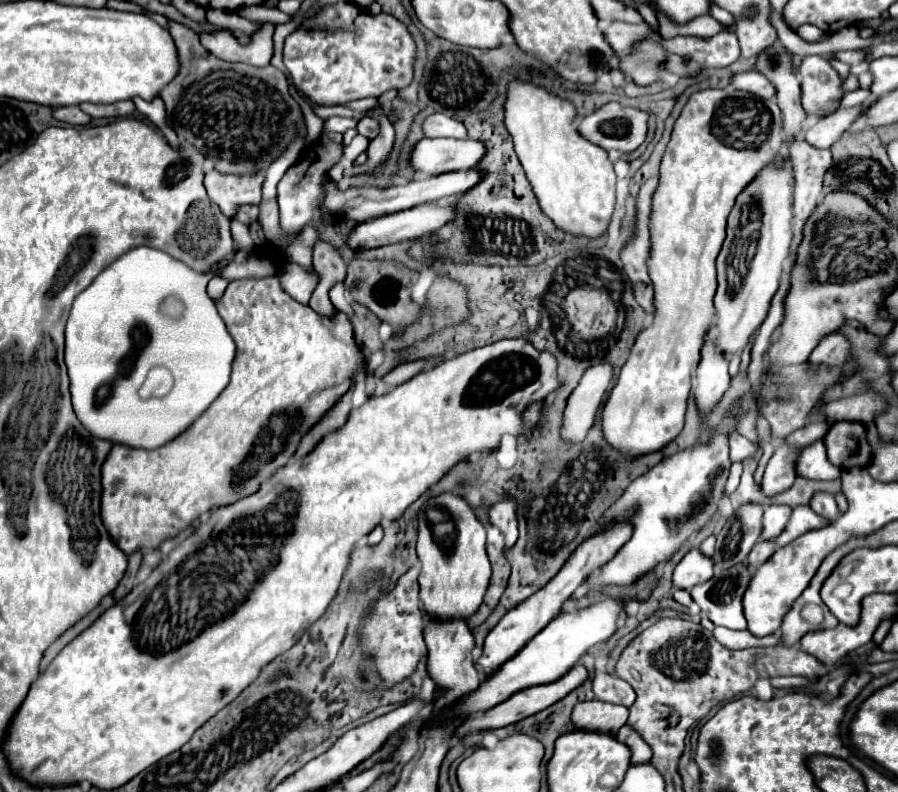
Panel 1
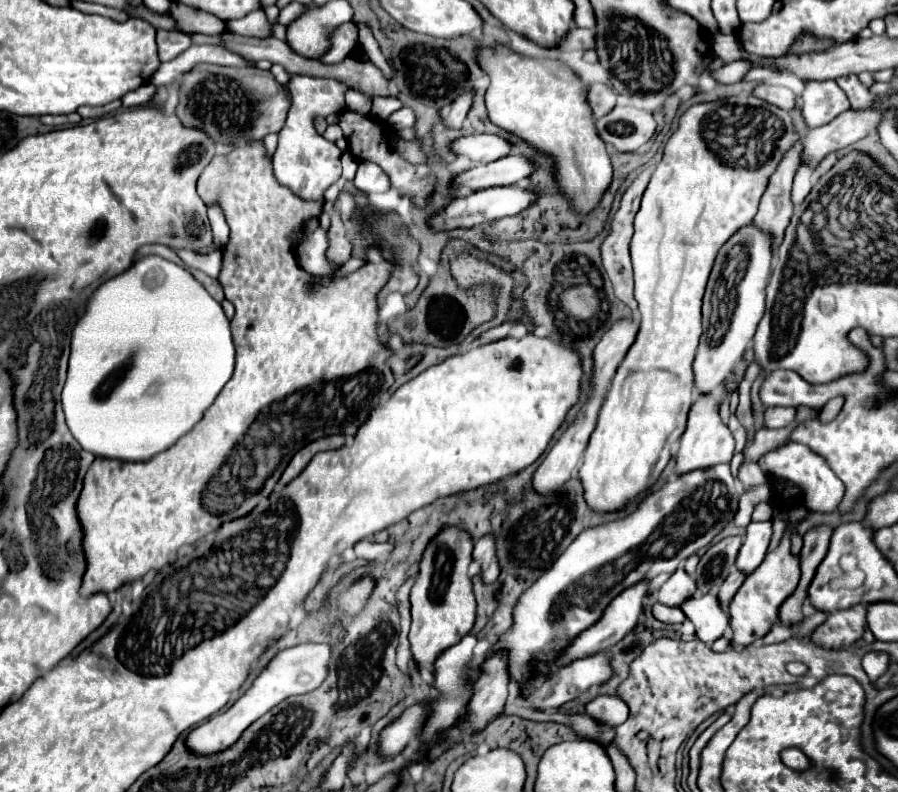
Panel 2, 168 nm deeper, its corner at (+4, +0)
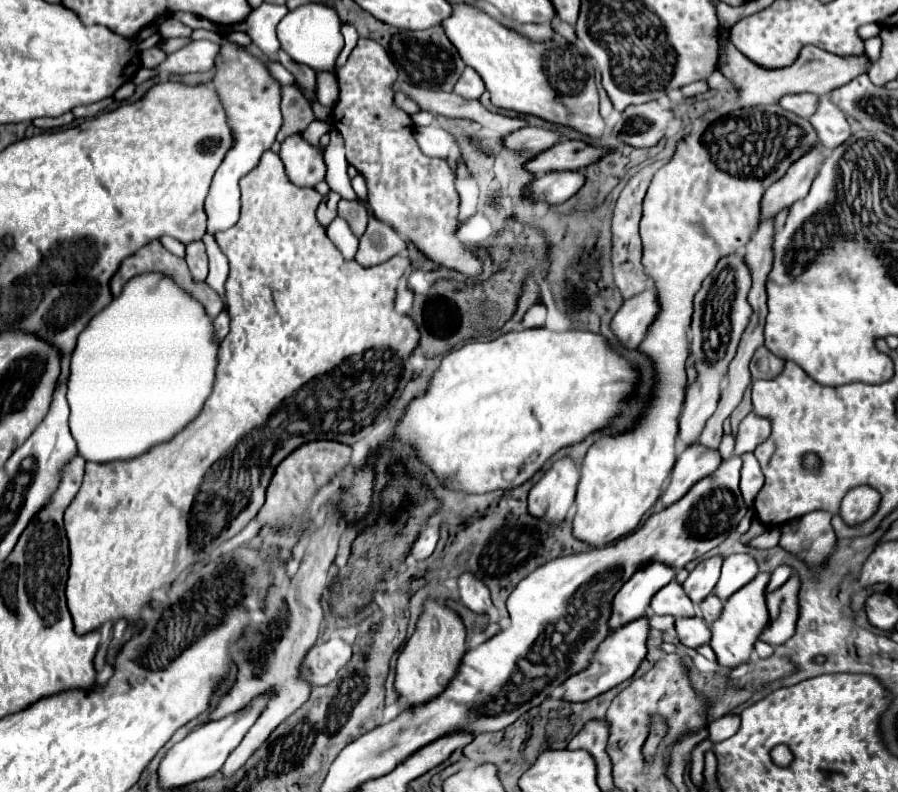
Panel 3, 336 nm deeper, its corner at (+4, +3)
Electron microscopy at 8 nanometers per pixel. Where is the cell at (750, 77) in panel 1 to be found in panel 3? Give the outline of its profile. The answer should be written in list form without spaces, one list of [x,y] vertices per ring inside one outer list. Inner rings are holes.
[[[801,93],[801,95],[785,95],[785,99],[779,101],[779,105],[787,111],[793,111],[795,115],[801,115],[803,119],[809,119],[819,105],[819,97],[813,93]]]

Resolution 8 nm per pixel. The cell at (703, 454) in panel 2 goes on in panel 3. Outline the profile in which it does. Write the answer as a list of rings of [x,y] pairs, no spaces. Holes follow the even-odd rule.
[[[699,443],[697,447],[689,447],[689,451],[681,451],[673,467],[669,485],[661,497],[661,505],[669,507],[677,503],[697,481],[711,475],[719,465],[719,451],[705,451],[705,447],[701,447]]]

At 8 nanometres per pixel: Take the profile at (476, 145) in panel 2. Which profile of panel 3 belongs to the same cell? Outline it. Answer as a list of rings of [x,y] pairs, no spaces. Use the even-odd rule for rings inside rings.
[[[523,127],[505,139],[505,147],[523,149],[527,153],[547,151],[561,139],[561,133],[543,127]]]

